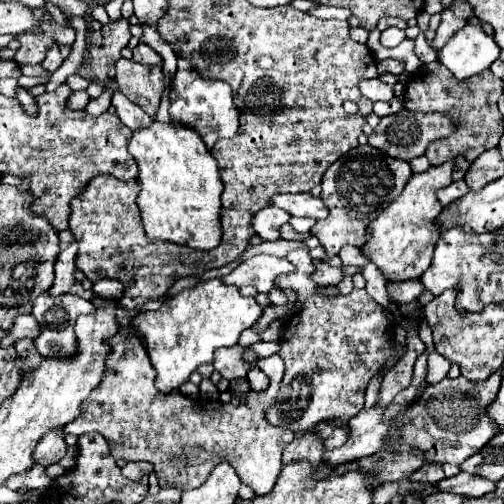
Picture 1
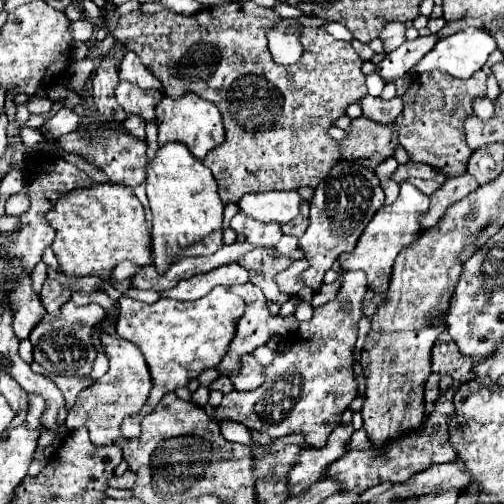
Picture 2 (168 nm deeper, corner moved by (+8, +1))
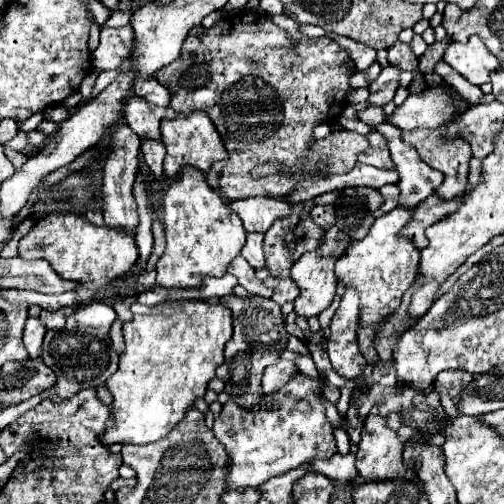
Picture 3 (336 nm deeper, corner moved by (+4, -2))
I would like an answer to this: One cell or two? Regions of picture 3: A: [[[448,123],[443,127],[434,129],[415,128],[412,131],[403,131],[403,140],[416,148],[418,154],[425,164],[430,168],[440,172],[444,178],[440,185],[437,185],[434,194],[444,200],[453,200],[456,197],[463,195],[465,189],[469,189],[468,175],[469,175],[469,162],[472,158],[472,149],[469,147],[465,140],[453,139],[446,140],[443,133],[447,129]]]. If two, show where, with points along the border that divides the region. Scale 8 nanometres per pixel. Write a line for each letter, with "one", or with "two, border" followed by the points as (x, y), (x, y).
A: one

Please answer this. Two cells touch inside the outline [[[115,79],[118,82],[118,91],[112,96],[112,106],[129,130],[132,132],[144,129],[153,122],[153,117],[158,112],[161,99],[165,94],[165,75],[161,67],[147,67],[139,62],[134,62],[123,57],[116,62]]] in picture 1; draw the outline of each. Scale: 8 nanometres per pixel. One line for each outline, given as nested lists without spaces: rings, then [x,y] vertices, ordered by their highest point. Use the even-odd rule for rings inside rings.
[[[120,57],[115,70],[118,91],[140,106],[150,117],[154,117],[166,89],[165,75],[161,67],[147,67]]]
[[[114,92],[112,96],[112,106],[114,107],[115,114],[117,114],[129,130],[132,132],[144,129],[144,127],[149,126],[153,122],[153,117],[146,114],[140,106],[134,104],[134,102],[128,100],[122,92]]]

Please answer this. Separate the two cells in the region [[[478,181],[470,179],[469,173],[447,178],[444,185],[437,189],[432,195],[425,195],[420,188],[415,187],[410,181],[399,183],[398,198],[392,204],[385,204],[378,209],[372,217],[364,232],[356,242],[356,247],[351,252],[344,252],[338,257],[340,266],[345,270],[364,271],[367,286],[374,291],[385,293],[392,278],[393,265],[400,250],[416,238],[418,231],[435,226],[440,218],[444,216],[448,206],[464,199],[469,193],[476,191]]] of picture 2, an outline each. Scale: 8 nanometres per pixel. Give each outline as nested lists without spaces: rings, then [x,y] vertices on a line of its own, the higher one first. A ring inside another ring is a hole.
[[[467,172],[456,177],[447,178],[444,185],[429,196],[430,206],[428,212],[420,218],[421,230],[428,229],[429,226],[435,226],[439,219],[444,216],[448,206],[464,199],[469,193],[476,191],[478,187],[481,187],[481,185],[478,181],[470,179]]]
[[[410,181],[399,183],[398,198],[392,204],[385,204],[378,209],[372,217],[364,232],[356,242],[356,247],[351,252],[344,252],[338,257],[340,266],[345,270],[364,271],[367,286],[374,291],[385,293],[392,278],[393,265],[400,250],[416,238],[420,228],[420,218],[428,212],[430,206],[429,195],[422,193]]]

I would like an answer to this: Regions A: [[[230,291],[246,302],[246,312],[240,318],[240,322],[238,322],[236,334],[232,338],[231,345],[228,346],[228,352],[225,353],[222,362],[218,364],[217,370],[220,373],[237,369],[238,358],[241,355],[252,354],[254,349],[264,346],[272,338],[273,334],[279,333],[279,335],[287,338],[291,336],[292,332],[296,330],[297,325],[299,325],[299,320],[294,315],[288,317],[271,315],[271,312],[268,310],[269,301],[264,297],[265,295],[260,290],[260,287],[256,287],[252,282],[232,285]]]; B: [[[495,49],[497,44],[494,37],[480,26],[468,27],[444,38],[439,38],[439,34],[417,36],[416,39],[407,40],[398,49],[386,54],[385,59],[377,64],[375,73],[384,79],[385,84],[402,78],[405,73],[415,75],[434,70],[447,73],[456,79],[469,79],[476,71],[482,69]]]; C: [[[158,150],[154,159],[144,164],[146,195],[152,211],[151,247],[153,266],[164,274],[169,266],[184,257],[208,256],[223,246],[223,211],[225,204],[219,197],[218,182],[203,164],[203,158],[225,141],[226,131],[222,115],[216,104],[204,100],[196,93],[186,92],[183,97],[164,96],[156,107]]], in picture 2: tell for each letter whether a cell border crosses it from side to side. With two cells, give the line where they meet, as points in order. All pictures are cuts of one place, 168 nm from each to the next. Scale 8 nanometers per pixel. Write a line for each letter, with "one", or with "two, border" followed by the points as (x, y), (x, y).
A: one
B: two, border (439, 38), (425, 55), (410, 72)
C: two, border (160, 145), (169, 141), (181, 142), (197, 158), (202, 160)

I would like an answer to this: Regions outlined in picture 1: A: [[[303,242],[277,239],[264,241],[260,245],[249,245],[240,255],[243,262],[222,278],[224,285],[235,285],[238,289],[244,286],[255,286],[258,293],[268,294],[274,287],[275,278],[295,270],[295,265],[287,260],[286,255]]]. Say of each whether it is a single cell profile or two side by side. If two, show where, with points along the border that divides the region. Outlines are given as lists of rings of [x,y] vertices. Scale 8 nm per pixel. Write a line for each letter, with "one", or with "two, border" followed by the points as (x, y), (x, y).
A: two, border (284, 257), (259, 253), (243, 259)

